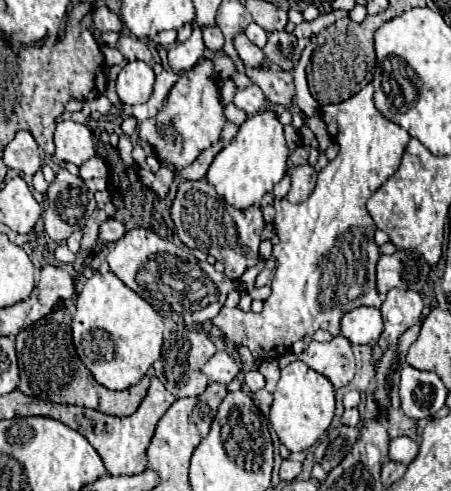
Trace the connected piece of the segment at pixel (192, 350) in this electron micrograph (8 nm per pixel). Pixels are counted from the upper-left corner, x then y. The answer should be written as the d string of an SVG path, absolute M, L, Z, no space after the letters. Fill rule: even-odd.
M173 331L169 335L165 335L163 341L163 349L161 349L161 357L165 361L165 387L169 393L173 393L175 397L199 397L209 381L203 375L203 365L215 355L215 345L211 343L211 339L205 333L199 331Z

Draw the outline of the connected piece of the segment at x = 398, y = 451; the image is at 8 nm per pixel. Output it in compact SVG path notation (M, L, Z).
M397 437L389 445L389 459L397 461L397 463L409 465L417 457L417 451L419 451L419 445L413 439Z

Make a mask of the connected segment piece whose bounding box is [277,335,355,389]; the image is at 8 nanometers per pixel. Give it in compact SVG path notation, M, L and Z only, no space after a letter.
M343 335L333 337L329 343L311 341L307 345L307 351L299 355L285 353L277 359L277 363L279 367L285 367L289 361L295 361L295 359L305 361L311 369L325 375L337 389L345 387L355 375L355 359L353 359L351 343Z

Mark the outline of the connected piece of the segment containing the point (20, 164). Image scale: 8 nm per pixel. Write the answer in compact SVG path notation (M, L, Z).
M19 131L3 149L3 161L7 167L17 169L23 175L35 175L41 169L41 155L35 137L29 131Z

